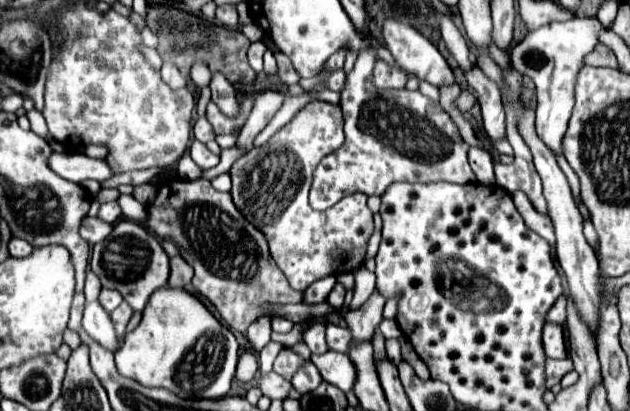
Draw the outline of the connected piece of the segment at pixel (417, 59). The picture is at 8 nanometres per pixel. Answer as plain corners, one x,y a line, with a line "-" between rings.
400,21
384,23
384,39
394,61
420,81
428,81
436,87
452,85
454,75
440,51
416,29

